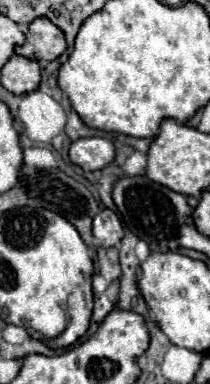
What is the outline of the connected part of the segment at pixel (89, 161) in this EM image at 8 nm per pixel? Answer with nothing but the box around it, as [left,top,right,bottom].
[69,138,115,170]

